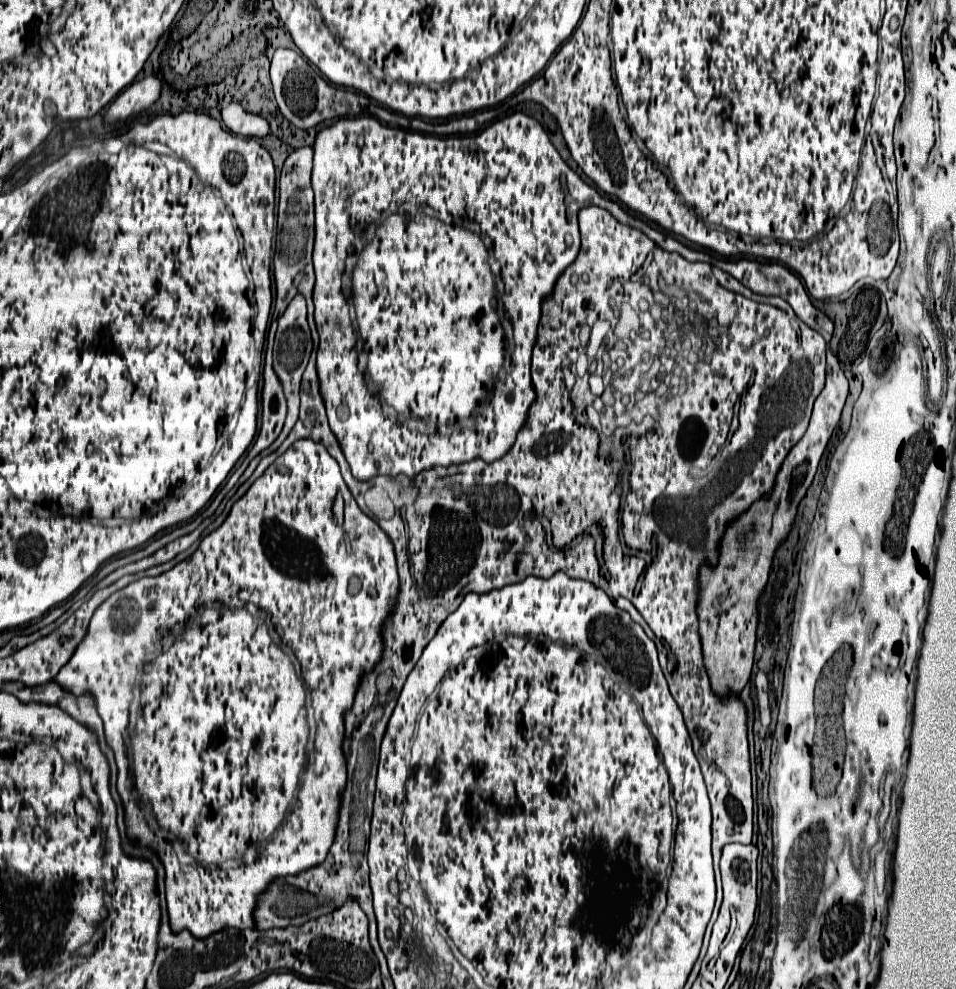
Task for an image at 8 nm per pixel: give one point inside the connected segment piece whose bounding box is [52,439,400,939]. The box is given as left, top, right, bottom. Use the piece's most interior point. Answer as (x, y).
(217, 752)

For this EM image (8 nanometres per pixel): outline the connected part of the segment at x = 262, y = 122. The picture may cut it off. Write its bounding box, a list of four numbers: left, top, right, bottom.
[222,103,268,137]

